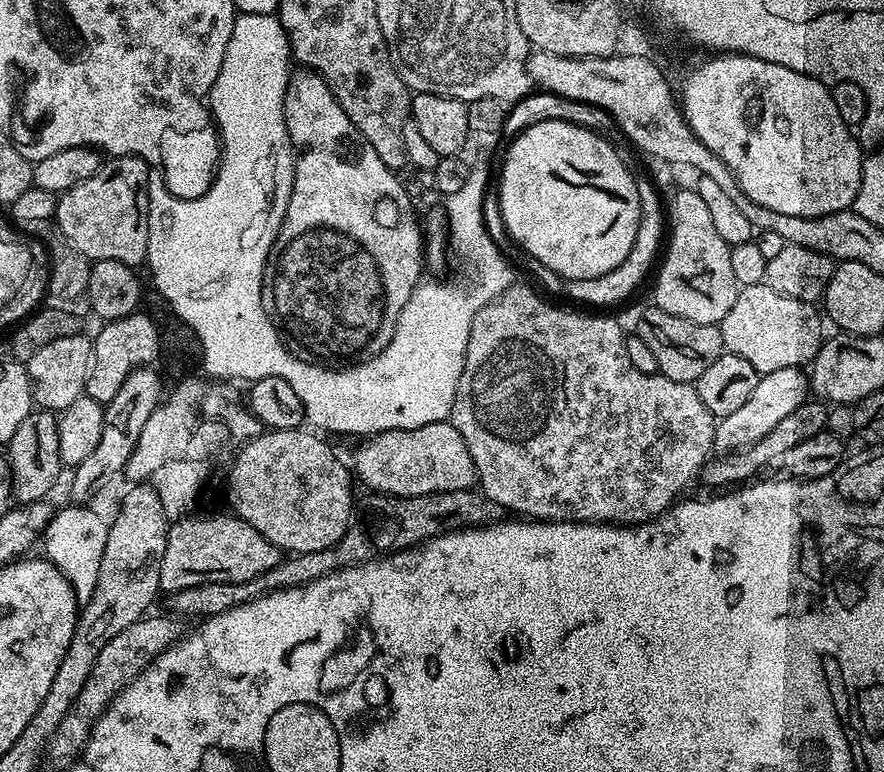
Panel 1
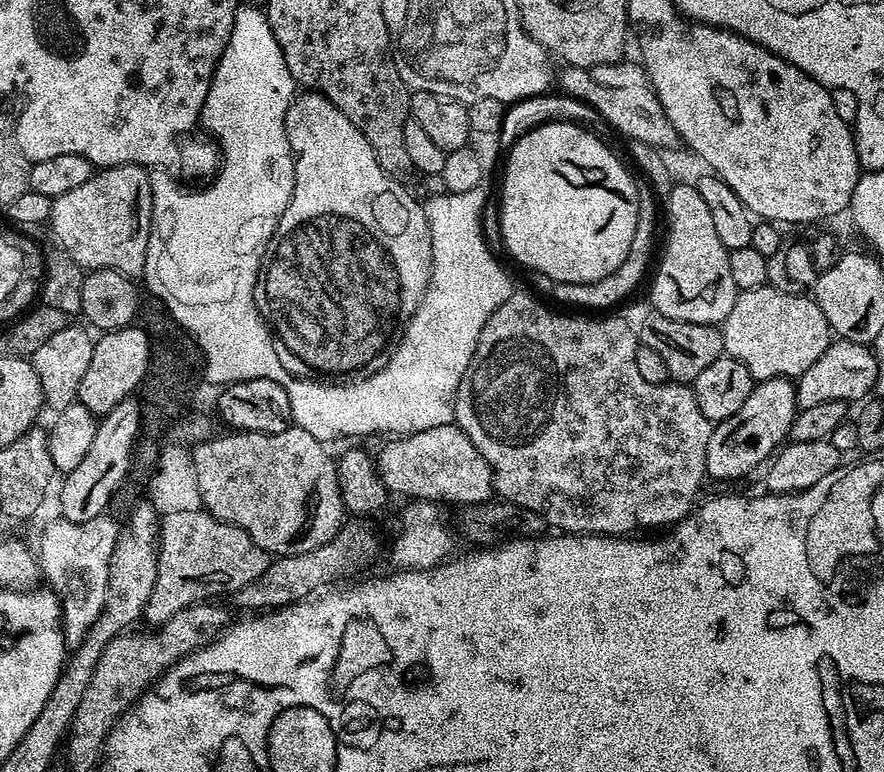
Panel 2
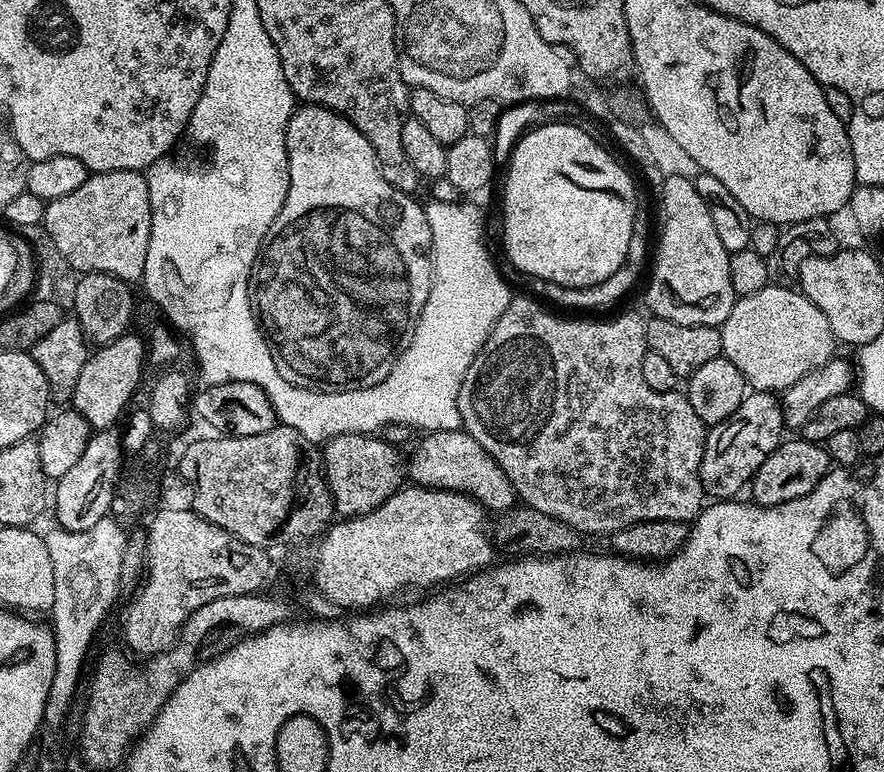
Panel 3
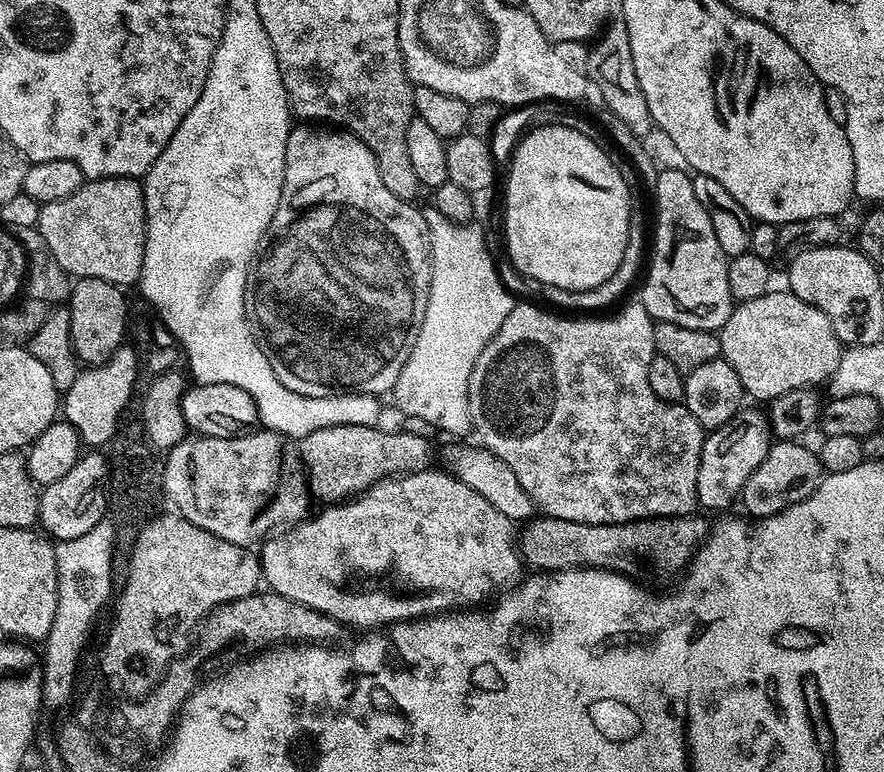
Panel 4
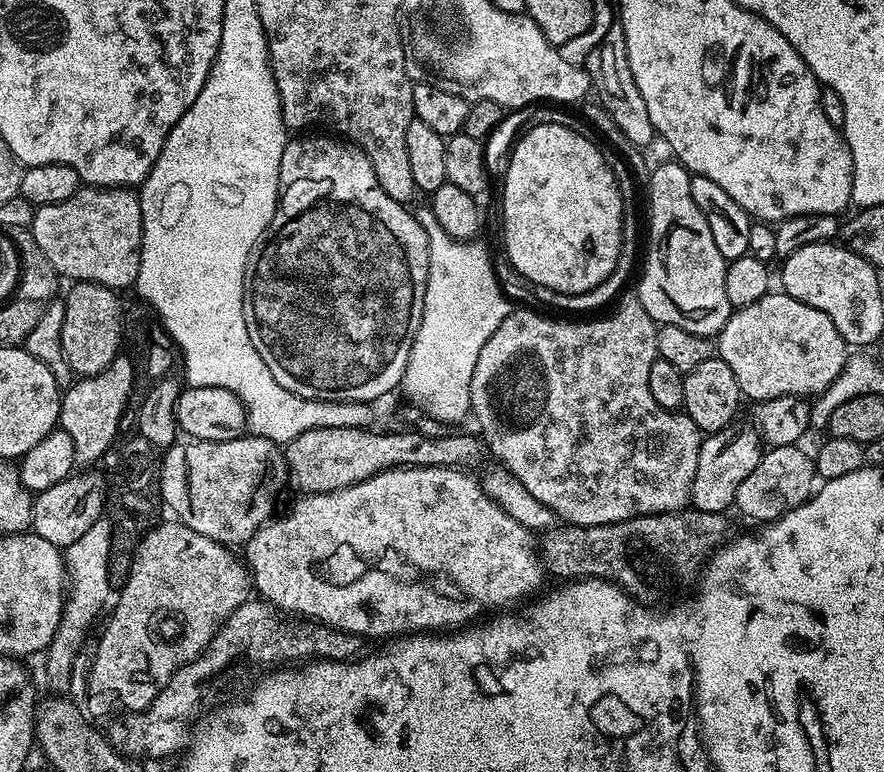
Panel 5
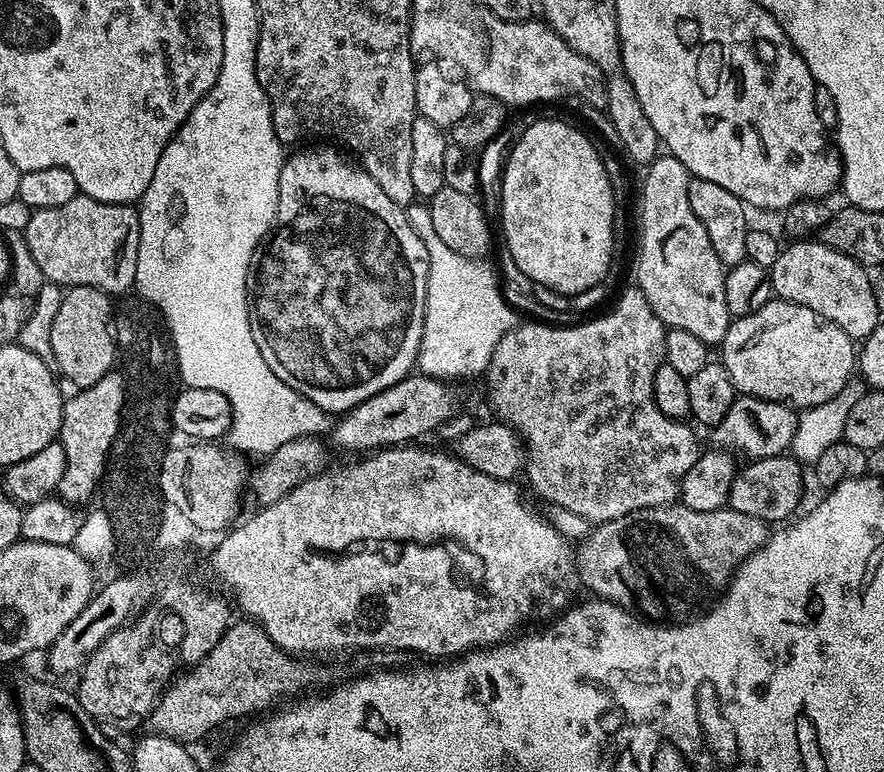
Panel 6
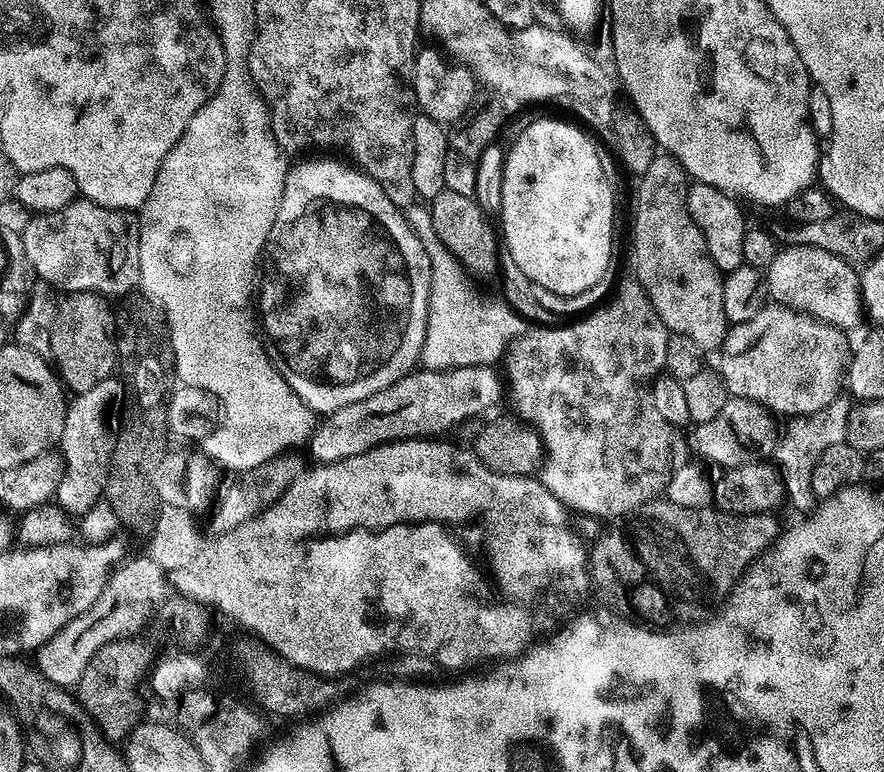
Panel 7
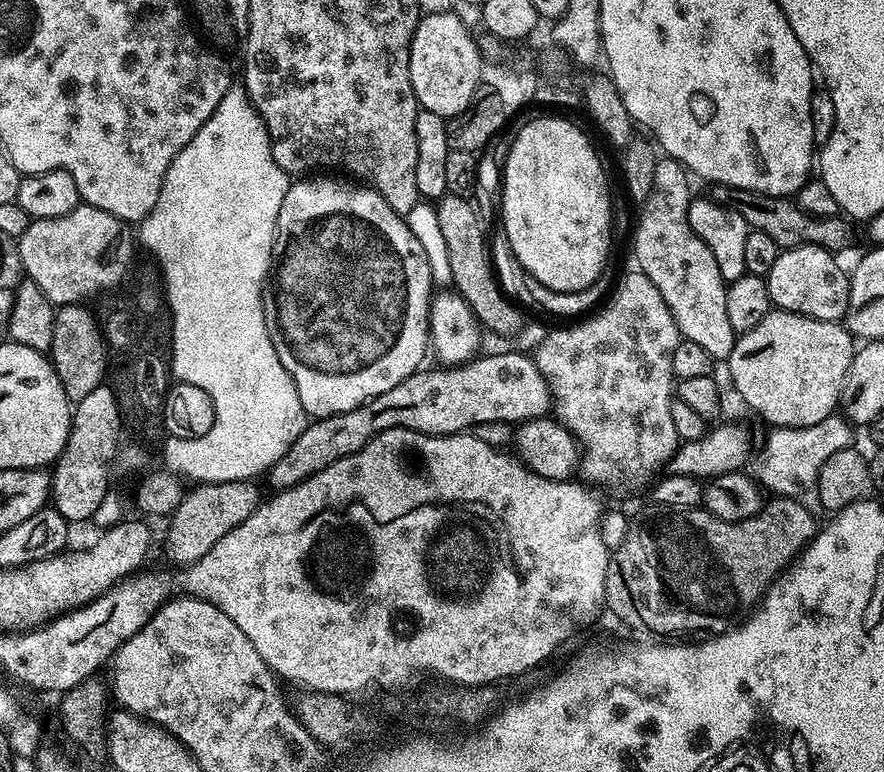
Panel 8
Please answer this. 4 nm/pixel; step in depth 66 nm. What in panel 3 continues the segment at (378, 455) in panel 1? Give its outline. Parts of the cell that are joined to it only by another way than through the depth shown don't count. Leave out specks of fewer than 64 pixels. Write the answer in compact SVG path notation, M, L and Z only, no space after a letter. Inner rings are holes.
M463 429L431 432L422 439L424 440L408 460L408 476L415 485L460 492L471 496L487 511L494 510L493 513L496 514L511 511L515 507L518 497L505 471L468 432Z

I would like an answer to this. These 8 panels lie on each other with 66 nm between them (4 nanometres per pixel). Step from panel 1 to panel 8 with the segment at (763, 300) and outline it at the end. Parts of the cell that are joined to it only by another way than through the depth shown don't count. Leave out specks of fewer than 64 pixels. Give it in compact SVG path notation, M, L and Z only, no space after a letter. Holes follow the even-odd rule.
M773 310L754 330L737 335L726 367L737 394L769 426L800 428L837 411L853 351L854 337L843 323Z

